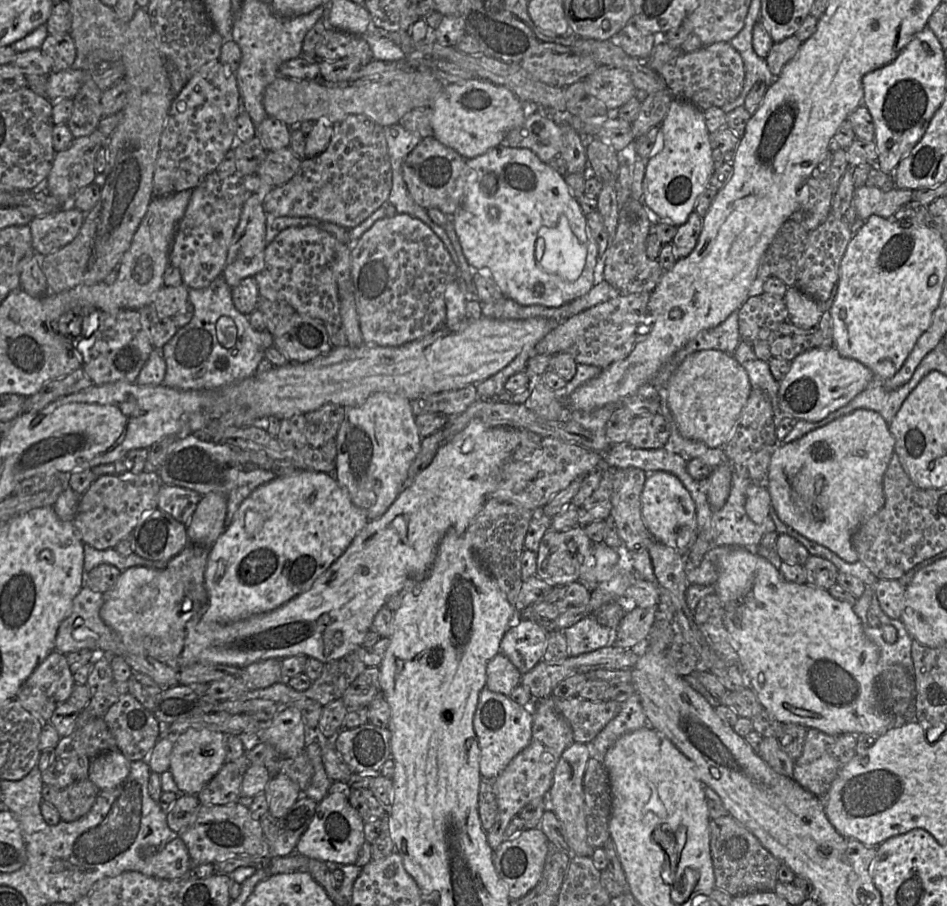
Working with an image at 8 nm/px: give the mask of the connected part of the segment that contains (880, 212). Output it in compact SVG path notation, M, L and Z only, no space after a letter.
M863 185L855 189L853 204L863 221L872 215L889 219L901 206L912 200L912 195L911 189L891 188L883 191L878 187Z

